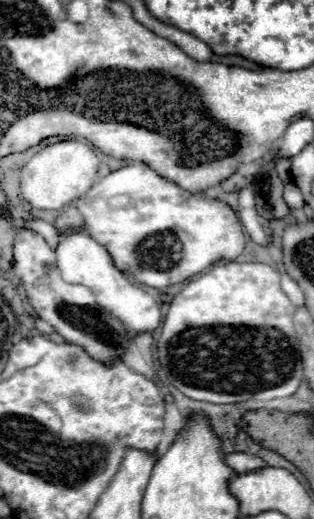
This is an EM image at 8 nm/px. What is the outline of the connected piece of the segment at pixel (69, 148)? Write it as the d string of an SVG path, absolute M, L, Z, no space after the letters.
M60 141L42 147L22 167L22 195L34 209L60 209L84 195L98 177L100 159L92 145L84 141Z

